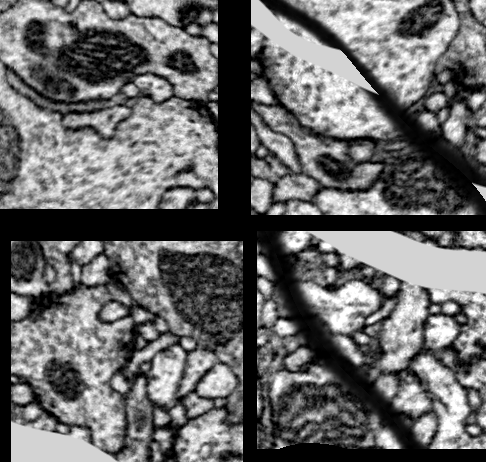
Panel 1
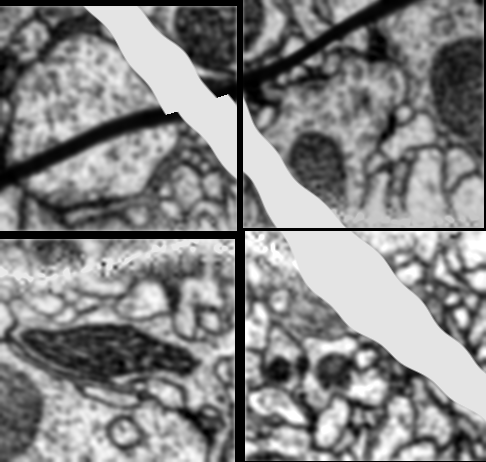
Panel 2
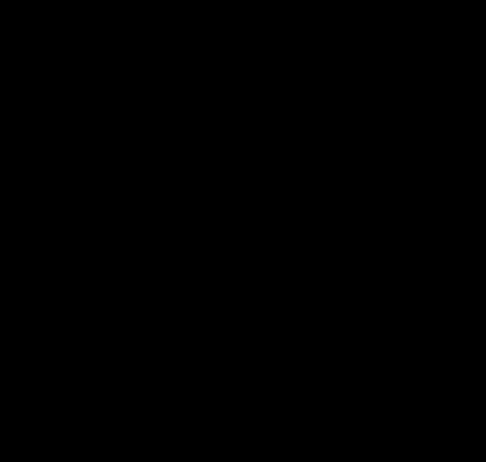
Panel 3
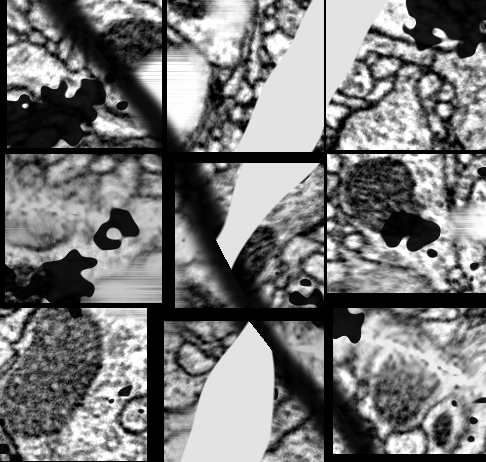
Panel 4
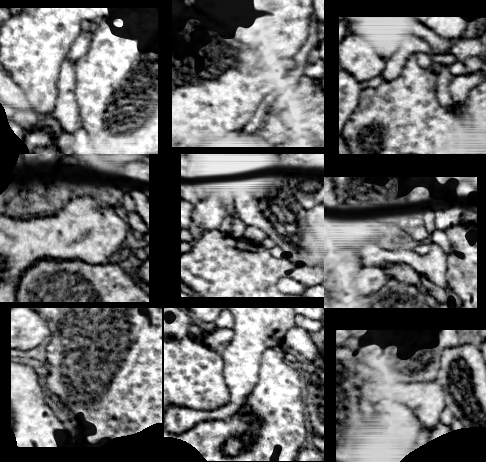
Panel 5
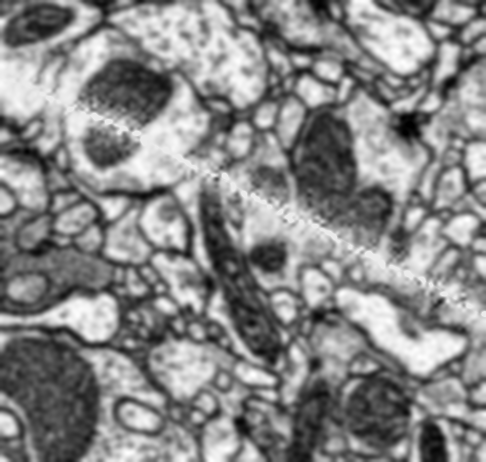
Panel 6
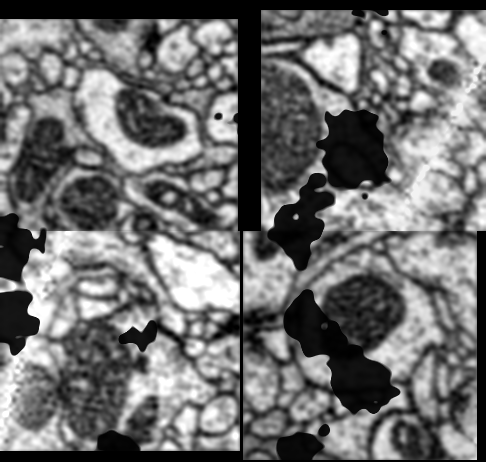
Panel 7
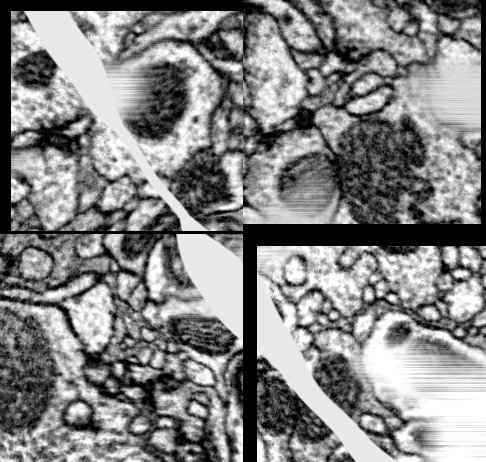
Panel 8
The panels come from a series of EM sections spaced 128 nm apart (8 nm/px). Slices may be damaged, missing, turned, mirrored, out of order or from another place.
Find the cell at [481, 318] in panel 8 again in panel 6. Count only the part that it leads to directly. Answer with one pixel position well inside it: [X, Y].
[449, 260]

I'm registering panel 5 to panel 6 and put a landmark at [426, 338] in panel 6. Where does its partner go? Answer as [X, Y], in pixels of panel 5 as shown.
[436, 268]

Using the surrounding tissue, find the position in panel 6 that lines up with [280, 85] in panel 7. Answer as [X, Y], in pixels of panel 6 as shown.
[50, 344]

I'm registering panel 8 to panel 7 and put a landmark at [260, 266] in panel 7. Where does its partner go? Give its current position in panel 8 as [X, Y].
[44, 77]

